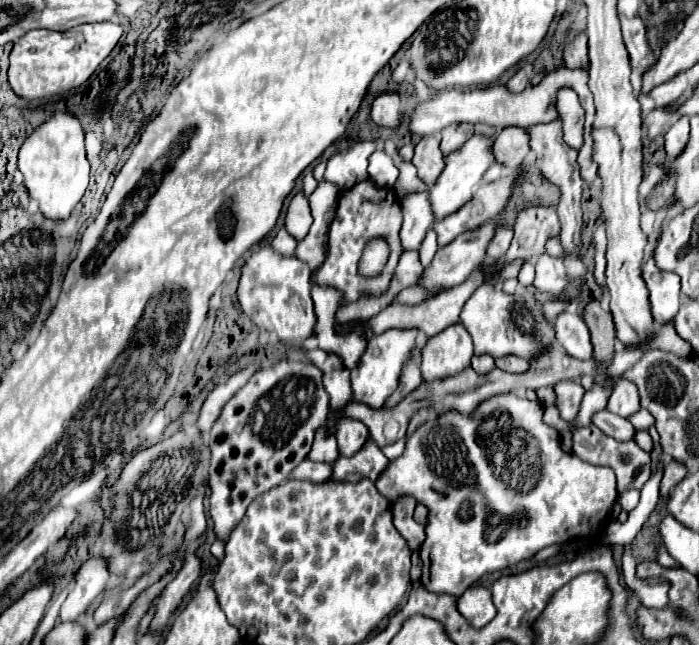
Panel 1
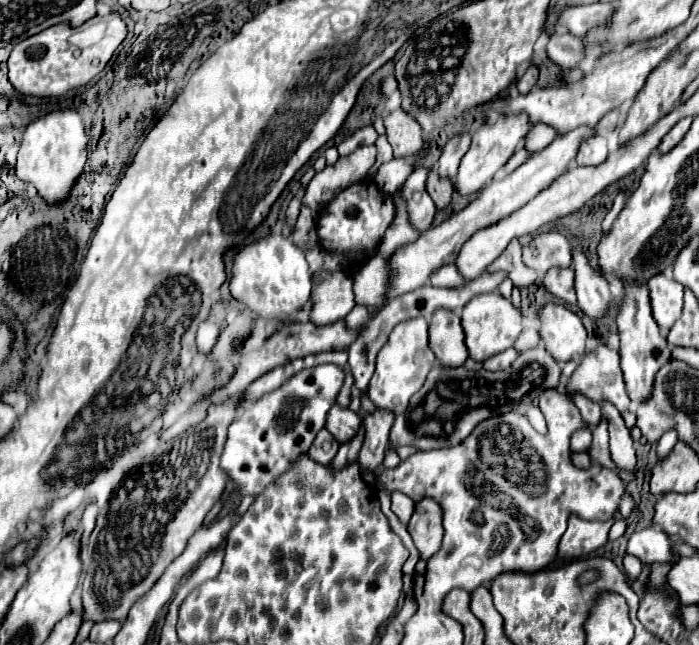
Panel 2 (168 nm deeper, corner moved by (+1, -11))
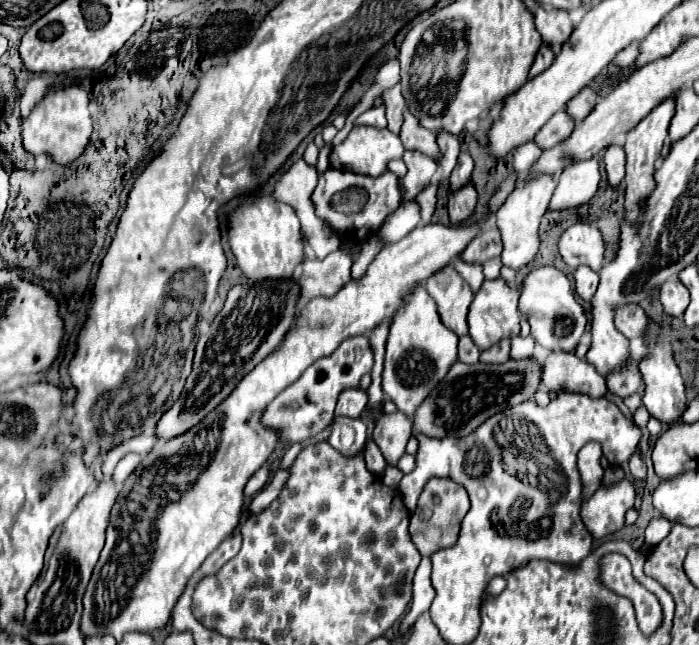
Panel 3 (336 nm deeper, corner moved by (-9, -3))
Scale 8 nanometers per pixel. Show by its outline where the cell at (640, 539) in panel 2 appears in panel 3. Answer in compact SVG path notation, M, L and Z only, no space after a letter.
M654 517L648 527L646 527L646 545L654 547L656 543L660 543L666 535L670 533L670 521L666 521L664 517Z

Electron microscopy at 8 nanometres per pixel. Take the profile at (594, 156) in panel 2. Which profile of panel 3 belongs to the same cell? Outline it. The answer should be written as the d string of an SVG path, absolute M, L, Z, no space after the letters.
M616 143L608 145L604 151L604 165L606 165L610 185L618 185L624 179L624 163L626 163L624 149Z

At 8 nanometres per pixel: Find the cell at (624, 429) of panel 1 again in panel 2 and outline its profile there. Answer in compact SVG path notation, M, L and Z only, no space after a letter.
M572 393L572 395L568 395L570 397L570 401L580 409L580 413L582 413L582 417L584 419L588 419L588 423L592 425L592 427L596 427L598 423L600 423L600 405L598 403L594 403L594 401L590 401L586 395L582 395L582 393Z

